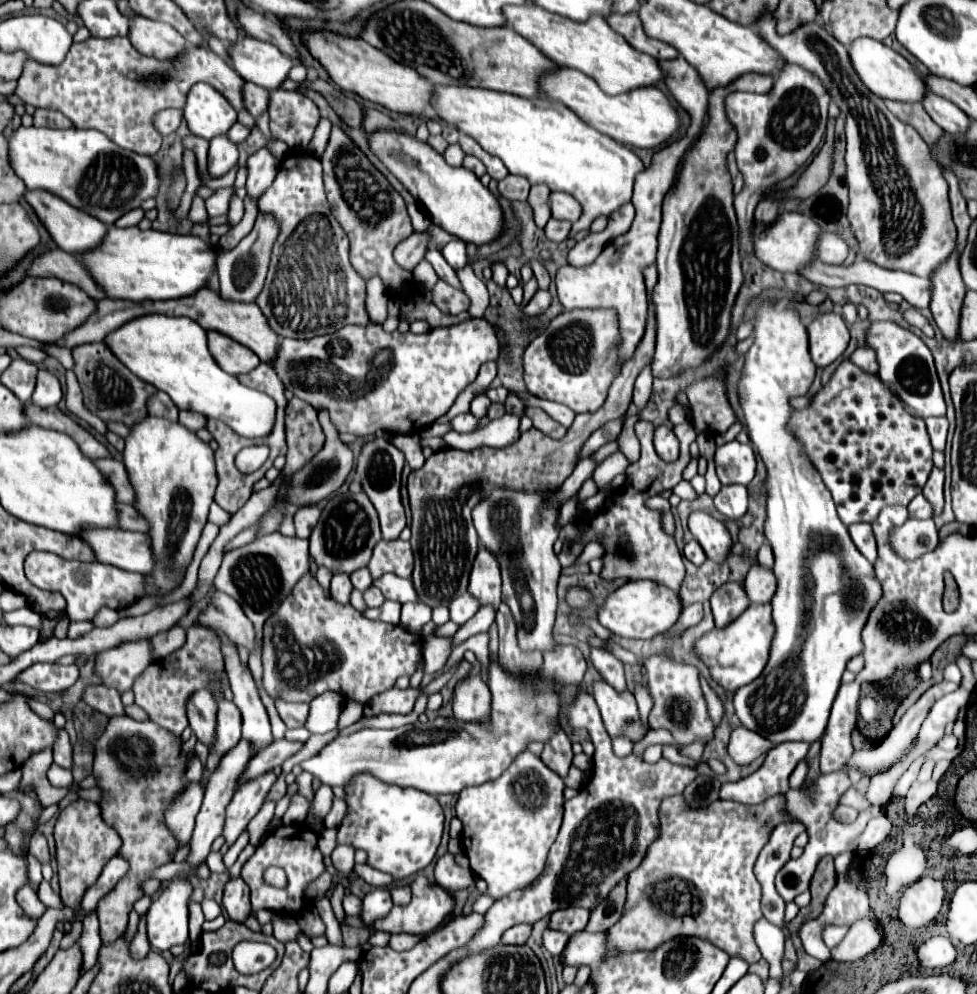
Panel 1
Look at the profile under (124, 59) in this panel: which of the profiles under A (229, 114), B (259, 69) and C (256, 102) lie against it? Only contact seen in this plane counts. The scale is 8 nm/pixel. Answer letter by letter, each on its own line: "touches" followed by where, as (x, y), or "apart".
A: touches (214, 88)
B: touches (237, 72)
C: touches (241, 95)

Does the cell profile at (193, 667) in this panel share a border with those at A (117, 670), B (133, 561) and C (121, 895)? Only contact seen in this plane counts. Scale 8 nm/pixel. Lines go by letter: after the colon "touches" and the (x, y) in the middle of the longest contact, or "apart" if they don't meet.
A: touches (139, 674)
B: apart
C: touches (163, 728)

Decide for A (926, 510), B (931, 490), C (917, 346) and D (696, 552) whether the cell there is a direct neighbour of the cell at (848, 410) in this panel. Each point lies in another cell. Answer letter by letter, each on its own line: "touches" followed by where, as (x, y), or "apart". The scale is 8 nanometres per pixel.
A: touches (914, 497)
B: touches (927, 478)
C: touches (898, 398)
D: apart

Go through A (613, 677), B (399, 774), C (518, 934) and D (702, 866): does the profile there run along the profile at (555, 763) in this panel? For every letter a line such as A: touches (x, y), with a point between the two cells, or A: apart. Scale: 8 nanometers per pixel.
A: apart
B: touches (553, 730)
C: apart
D: apart

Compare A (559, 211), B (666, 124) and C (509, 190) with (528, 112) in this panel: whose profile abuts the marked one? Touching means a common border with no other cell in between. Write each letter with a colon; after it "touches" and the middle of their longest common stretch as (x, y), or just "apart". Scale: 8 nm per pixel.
A: touches (575, 199)
B: touches (587, 122)
C: touches (522, 176)

